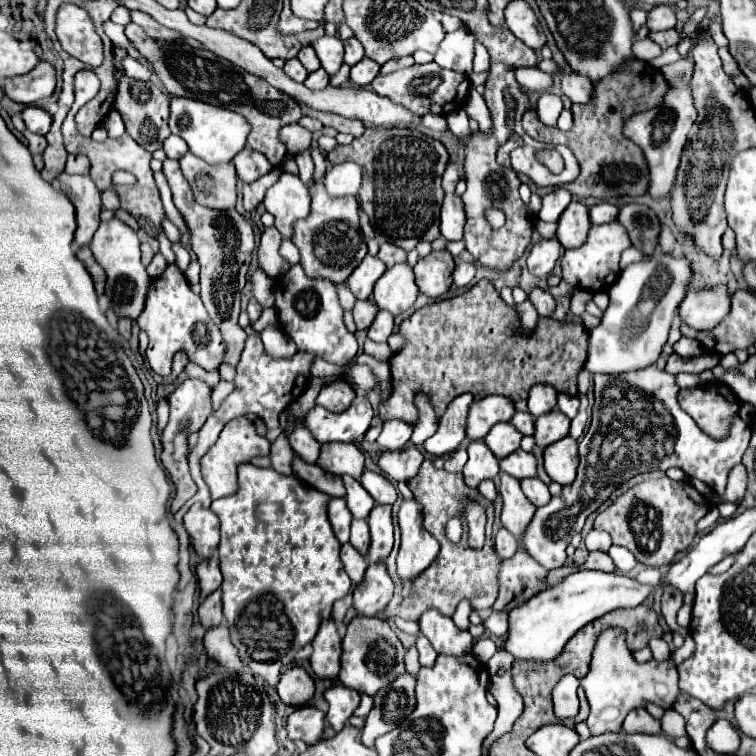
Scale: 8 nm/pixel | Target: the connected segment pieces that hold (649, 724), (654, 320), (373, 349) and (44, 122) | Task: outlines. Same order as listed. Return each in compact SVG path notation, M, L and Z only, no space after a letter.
M632 709L624 719L626 733L660 733L660 721L654 719L646 709Z
M660 253L630 263L608 291L610 305L604 311L600 325L590 331L588 359L584 367L590 373L618 375L656 363L668 341L670 325L680 301L684 299L684 291L696 291L700 287L704 287L702 275L686 255Z
M366 339L366 343L364 343L364 351L366 351L368 355L380 359L380 361L388 361L388 359L392 357L392 351L390 351L388 343L374 343L374 341L370 341L370 339Z
M26 107L22 111L22 119L26 123L26 127L34 133L40 133L40 135L46 135L50 131L50 125L52 125L52 117L48 111L40 109L40 107Z

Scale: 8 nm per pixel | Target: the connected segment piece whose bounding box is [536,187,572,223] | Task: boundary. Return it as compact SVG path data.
M558 187L556 191L548 193L544 199L542 199L542 209L538 211L538 219L540 221L546 221L546 223L556 223L558 217L562 215L562 211L568 207L568 203L572 201L572 195L570 191Z

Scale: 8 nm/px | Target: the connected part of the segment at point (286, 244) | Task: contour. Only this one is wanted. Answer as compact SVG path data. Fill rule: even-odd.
M286 239L286 241L282 241L282 245L280 245L280 255L282 255L290 265L298 263L298 259L300 259L296 245L294 245L292 241L288 241L288 239Z

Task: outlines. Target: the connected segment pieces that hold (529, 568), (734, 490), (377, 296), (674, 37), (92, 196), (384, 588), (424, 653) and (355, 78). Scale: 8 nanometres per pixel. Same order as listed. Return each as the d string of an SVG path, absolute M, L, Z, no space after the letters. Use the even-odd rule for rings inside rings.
M518 549L514 557L504 559L500 563L500 591L492 609L510 611L514 609L514 605L526 603L536 593L548 589L546 575L548 571L542 565L538 565L538 561L534 561L524 549Z
M738 464L732 468L728 476L728 487L724 497L716 497L718 503L730 501L736 503L738 497L745 495L747 489L747 471L743 464Z
M398 263L386 269L374 287L374 303L392 315L400 315L410 309L416 295L418 287L414 283L414 271L408 263Z
M668 29L668 31L652 31L648 37L650 37L652 41L656 41L662 49L666 49L666 47L670 47L670 45L676 45L676 43L680 41L676 29Z
M62 171L56 179L62 191L66 191L66 195L76 207L76 221L78 221L78 229L74 237L76 247L90 245L100 225L100 209L102 209L100 189L90 179L90 175L68 175L66 171Z
M374 563L366 569L360 585L354 589L354 609L358 615L376 615L382 611L394 593L394 581L390 579L384 563Z
M424 635L418 637L416 647L418 647L418 653L420 653L420 663L422 663L422 667L430 667L430 665L434 665L438 653L434 651L434 647L430 645L430 641L428 641Z
M364 57L360 63L356 63L356 65L350 69L350 81L352 81L356 87L364 87L364 85L372 83L378 73L380 73L380 65L374 63L372 59Z

